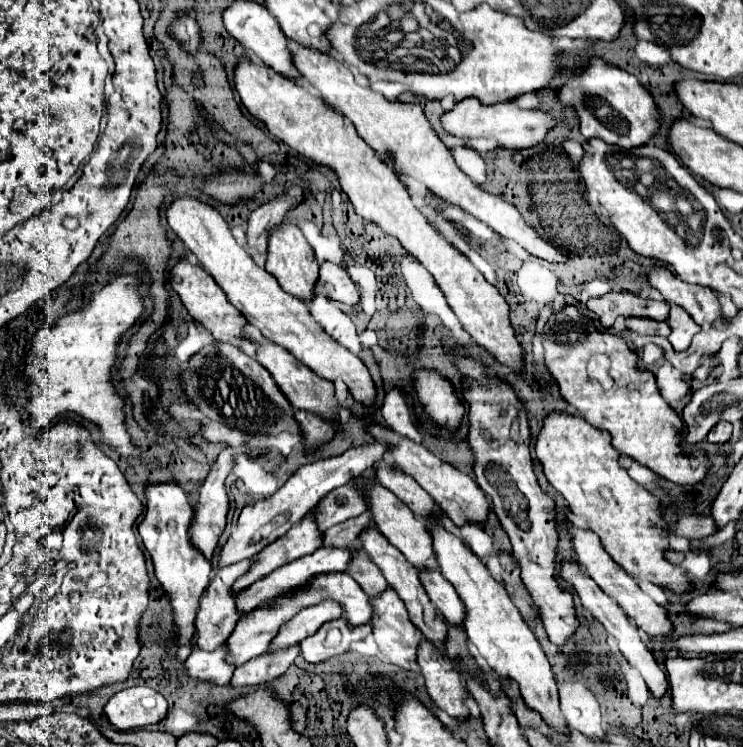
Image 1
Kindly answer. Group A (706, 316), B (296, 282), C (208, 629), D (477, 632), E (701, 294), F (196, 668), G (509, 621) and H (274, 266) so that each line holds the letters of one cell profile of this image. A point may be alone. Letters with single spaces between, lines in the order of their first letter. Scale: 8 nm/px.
A E
B H
C
D G
F

